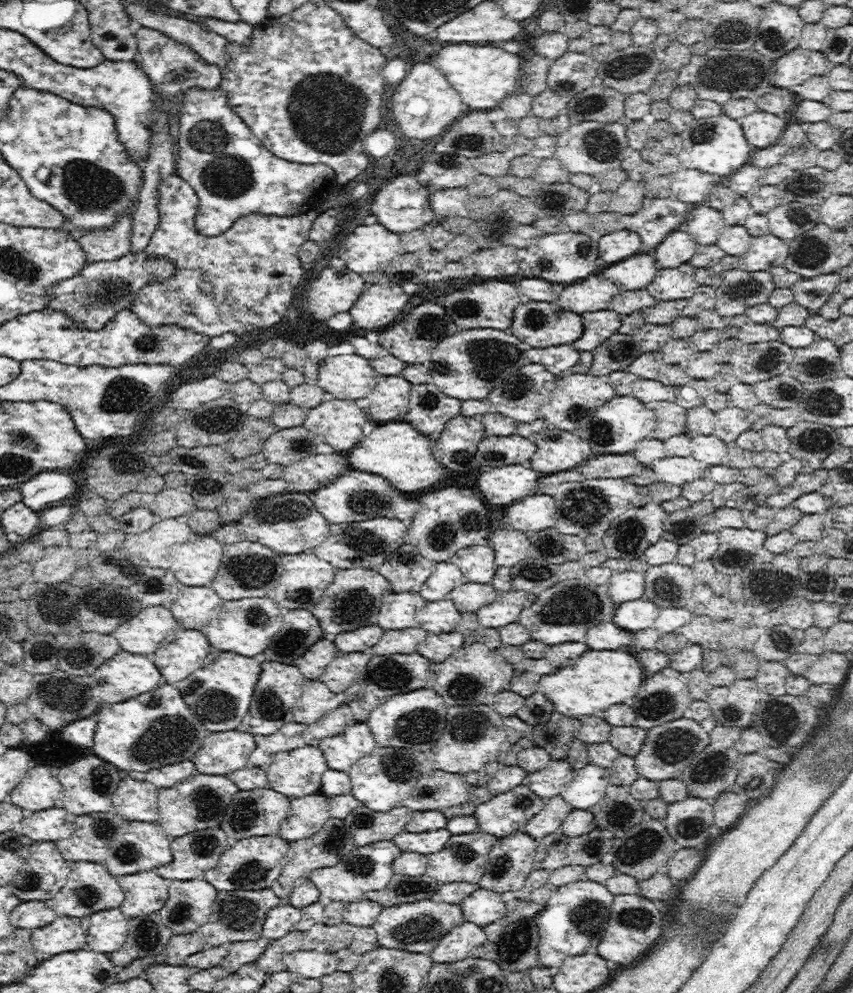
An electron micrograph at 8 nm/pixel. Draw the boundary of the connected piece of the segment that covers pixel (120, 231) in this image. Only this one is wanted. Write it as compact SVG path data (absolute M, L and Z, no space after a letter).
M130 206L126 210L126 214L120 216L110 228L88 230L86 234L77 240L85 252L88 263L118 260L131 251L130 239L134 209L135 206Z

